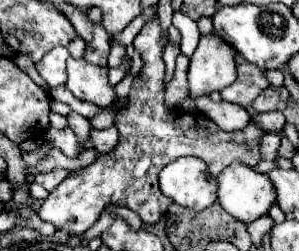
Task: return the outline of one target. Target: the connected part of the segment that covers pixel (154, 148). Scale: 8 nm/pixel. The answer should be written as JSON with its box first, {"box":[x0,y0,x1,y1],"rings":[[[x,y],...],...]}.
{"box":[38,18,266,234],"rings":[[[152,18],[134,38],[134,48],[140,50],[144,68],[140,76],[134,78],[130,104],[114,116],[114,126],[120,132],[118,144],[112,152],[98,154],[98,158],[90,166],[82,168],[80,172],[74,172],[54,192],[50,192],[38,212],[42,220],[52,222],[56,224],[56,228],[66,232],[84,234],[98,220],[100,212],[108,204],[114,204],[134,210],[144,224],[152,226],[162,218],[162,214],[166,214],[168,206],[172,204],[172,200],[164,196],[158,186],[158,174],[166,164],[182,156],[196,156],[208,164],[212,176],[218,176],[234,160],[244,162],[248,166],[256,166],[262,160],[258,136],[262,140],[266,130],[262,130],[254,122],[250,122],[244,130],[224,132],[204,114],[198,116],[194,112],[166,108],[162,62],[164,46],[166,40],[160,38],[158,18]]]}

